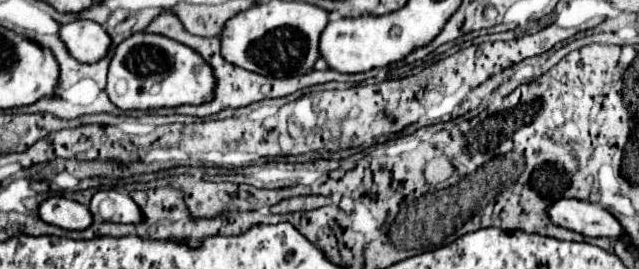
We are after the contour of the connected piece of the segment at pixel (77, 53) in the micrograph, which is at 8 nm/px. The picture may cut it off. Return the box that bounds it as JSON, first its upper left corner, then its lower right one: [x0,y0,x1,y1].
[58,19,110,63]

